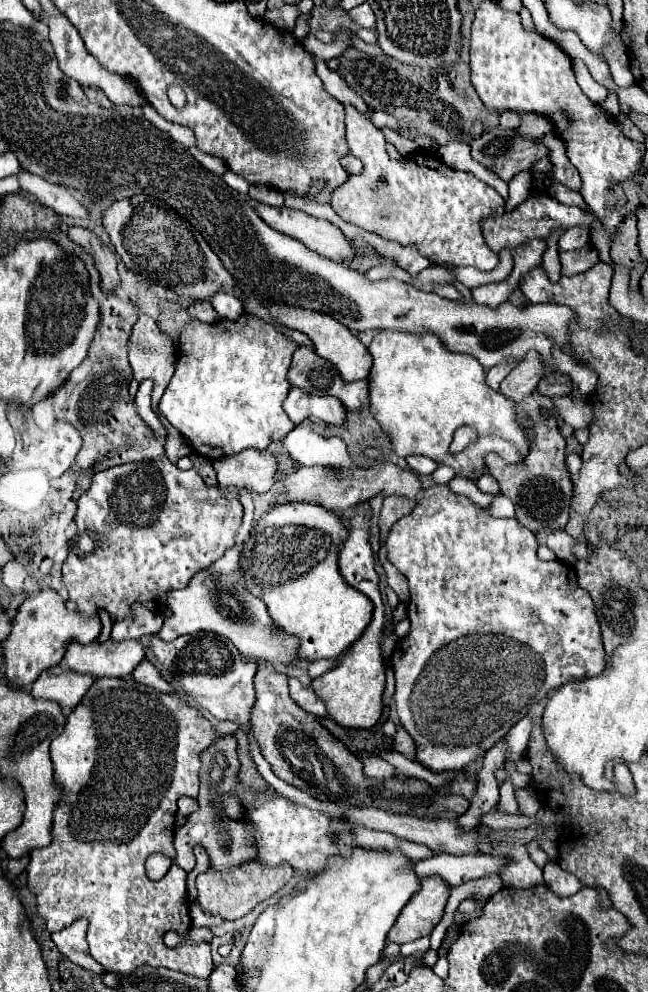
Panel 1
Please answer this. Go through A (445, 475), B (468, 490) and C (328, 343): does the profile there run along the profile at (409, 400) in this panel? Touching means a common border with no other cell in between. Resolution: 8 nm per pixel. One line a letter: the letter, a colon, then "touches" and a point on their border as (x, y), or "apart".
A: touches (450, 466)
B: touches (465, 477)
C: touches (371, 363)

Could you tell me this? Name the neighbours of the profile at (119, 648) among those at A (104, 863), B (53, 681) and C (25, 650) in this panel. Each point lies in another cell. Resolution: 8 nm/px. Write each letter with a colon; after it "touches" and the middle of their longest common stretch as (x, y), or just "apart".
A: touches (113, 676)
B: touches (78, 671)
C: touches (77, 641)

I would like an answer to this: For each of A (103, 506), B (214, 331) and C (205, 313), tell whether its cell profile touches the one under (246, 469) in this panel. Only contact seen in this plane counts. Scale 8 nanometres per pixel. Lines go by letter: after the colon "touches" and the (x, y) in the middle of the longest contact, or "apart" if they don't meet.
A: touches (227, 486)
B: touches (240, 451)
C: apart

